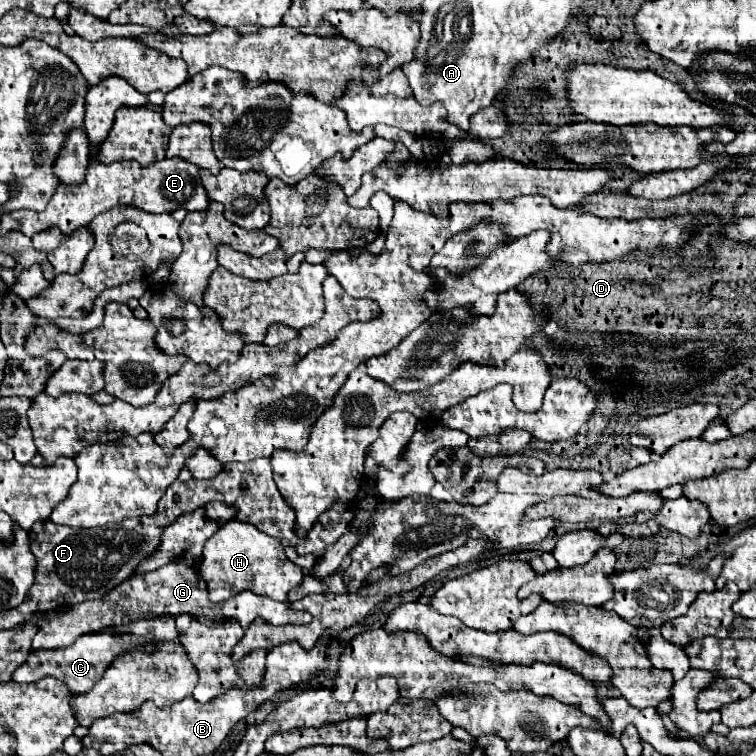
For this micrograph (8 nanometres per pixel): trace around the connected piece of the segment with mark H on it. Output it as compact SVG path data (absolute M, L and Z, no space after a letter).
M235 519L231 523L223 523L207 539L203 547L203 561L199 565L199 573L207 581L209 599L213 603L229 599L231 595L237 595L245 589L259 595L267 595L275 601L283 601L287 597L287 591L299 587L303 577L303 569L287 559L283 545L277 539L271 539L253 525Z

